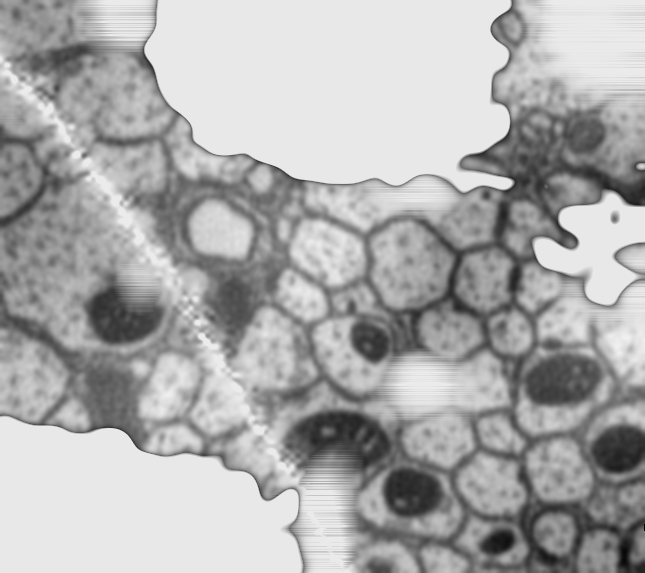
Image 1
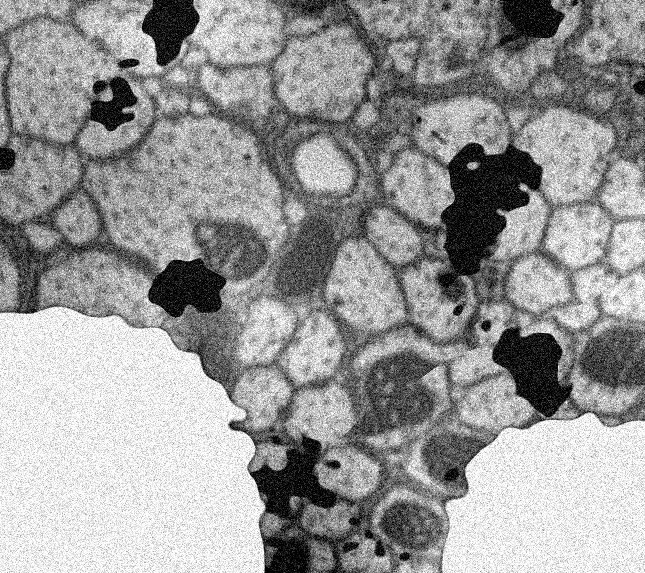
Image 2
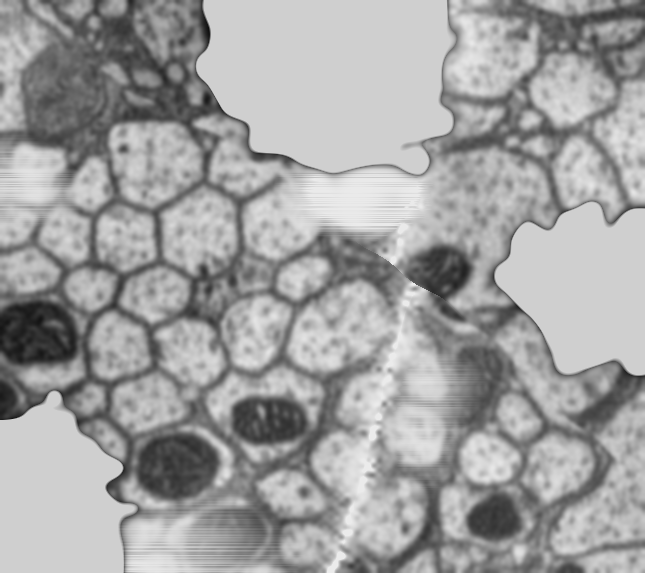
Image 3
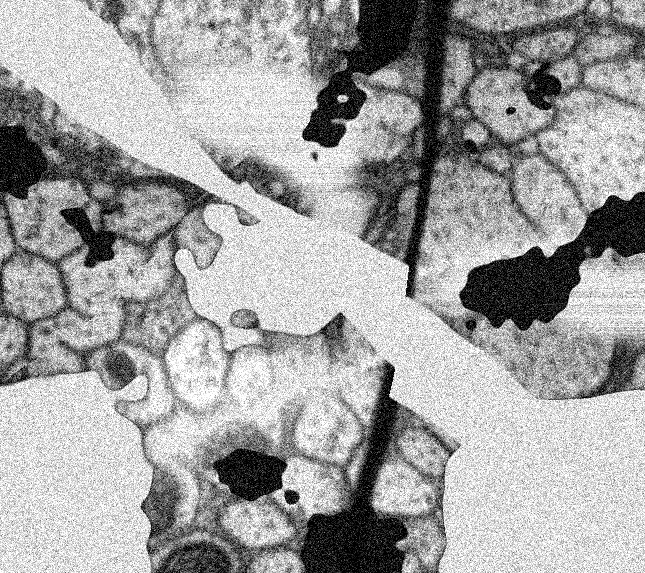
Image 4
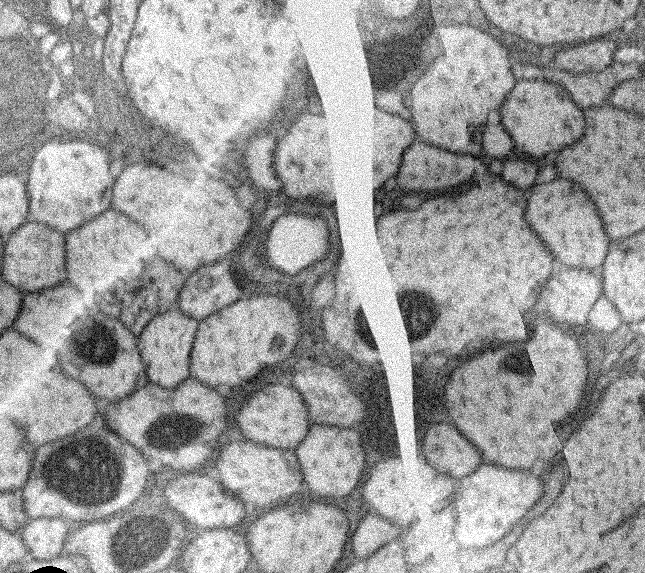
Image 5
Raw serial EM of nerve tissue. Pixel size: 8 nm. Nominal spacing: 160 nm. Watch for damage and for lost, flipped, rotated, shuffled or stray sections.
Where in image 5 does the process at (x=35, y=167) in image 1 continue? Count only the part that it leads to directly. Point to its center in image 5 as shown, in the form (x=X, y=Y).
(x=560, y=212)

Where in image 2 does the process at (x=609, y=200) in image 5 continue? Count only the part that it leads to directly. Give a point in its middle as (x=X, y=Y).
(x=54, y=76)

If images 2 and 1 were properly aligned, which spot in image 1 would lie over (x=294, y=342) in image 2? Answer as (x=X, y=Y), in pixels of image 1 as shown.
(x=209, y=398)

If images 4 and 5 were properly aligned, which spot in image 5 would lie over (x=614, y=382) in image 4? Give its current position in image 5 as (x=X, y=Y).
(x=590, y=410)

